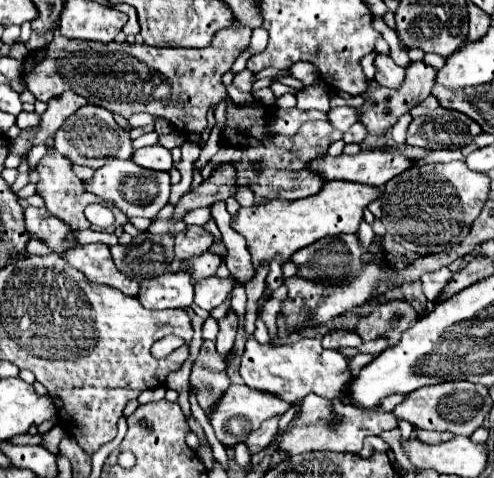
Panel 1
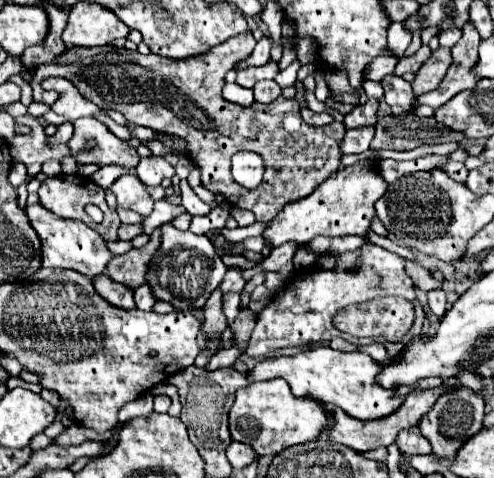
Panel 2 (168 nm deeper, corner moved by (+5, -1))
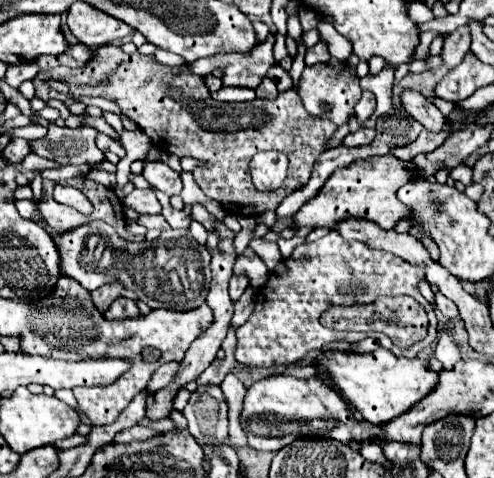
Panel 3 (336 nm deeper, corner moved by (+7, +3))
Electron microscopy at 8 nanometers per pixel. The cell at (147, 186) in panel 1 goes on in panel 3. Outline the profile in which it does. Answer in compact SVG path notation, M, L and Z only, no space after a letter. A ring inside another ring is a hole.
M133 190L123 198L123 204L139 214L161 214L161 204L155 198L153 190Z

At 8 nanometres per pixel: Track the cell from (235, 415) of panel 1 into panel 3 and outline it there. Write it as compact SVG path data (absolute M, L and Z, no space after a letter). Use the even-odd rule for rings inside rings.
M271 376L255 382L245 394L241 426L249 438L251 448L269 452L277 452L301 436L325 436L343 444L363 444L365 440L375 442L385 438L385 432L379 426L373 426L365 420L355 420L353 412L349 410L349 404L341 398L341 394L319 378L299 380L295 376Z

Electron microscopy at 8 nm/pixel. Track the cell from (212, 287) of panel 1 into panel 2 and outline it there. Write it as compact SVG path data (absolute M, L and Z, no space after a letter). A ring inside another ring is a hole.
M229 268L223 282L219 284L219 290L225 294L225 292L241 292L245 286L245 280L243 276L235 270L235 268Z

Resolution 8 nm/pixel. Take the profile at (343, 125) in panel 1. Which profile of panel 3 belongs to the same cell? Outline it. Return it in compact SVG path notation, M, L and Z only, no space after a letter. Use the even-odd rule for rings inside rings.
M363 90L363 96L355 106L355 116L359 122L365 122L373 112L375 112L375 96L369 90Z

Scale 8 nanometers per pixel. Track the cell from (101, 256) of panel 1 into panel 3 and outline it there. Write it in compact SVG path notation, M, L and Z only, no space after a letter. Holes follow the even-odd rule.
M117 298L109 310L105 312L105 318L107 320L121 320L121 318L137 318L139 314L139 308L135 304L135 300L129 300L129 298Z

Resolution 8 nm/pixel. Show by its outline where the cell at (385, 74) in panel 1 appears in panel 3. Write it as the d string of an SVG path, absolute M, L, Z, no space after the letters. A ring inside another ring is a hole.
M403 90L403 94L401 94L401 106L417 122L421 122L425 130L429 130L429 132L445 132L445 130L449 130L447 118L437 110L437 106L433 102L429 102L419 92L415 92L415 90Z

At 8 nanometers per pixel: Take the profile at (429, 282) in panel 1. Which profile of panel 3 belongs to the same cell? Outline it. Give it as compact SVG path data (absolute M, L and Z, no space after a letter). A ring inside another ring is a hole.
M435 294L435 302L437 302L437 308L441 310L441 314L445 316L445 318L455 318L457 316L457 306L449 300L449 298L445 298L443 294Z

